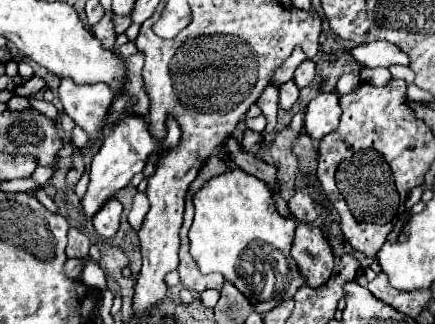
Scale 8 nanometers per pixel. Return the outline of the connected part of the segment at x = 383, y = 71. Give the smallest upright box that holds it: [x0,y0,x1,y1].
[360,66,392,86]

